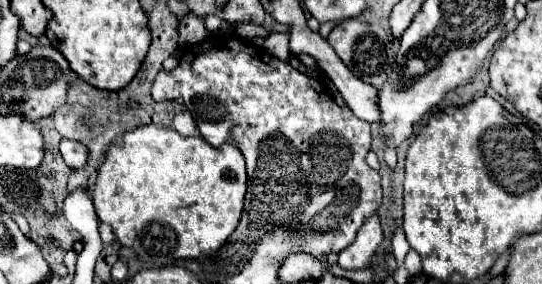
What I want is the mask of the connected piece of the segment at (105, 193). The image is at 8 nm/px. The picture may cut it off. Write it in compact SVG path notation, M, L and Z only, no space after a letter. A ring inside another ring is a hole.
M143 125L129 131L121 147L109 147L105 163L97 173L93 203L99 219L111 225L119 243L133 249L139 259L149 263L173 263L211 255L229 239L243 213L245 189L245 159L235 145L225 143L221 149L215 149L201 137L183 137L169 127Z

